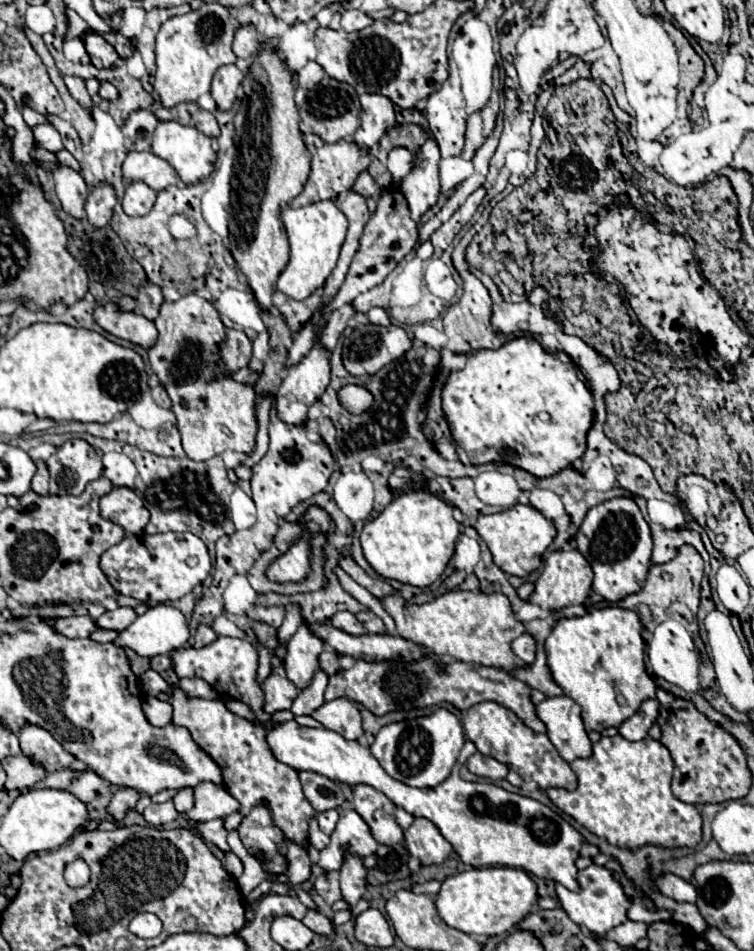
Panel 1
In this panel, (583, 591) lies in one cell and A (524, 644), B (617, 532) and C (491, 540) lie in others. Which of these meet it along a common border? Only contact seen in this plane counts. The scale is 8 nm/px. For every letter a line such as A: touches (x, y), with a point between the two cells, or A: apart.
A: apart
B: touches (590, 565)
C: touches (543, 561)

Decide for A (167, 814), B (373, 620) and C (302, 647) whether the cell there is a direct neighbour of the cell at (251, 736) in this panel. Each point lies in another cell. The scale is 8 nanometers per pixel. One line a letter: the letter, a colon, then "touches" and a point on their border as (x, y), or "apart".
A: apart
B: apart
C: apart

